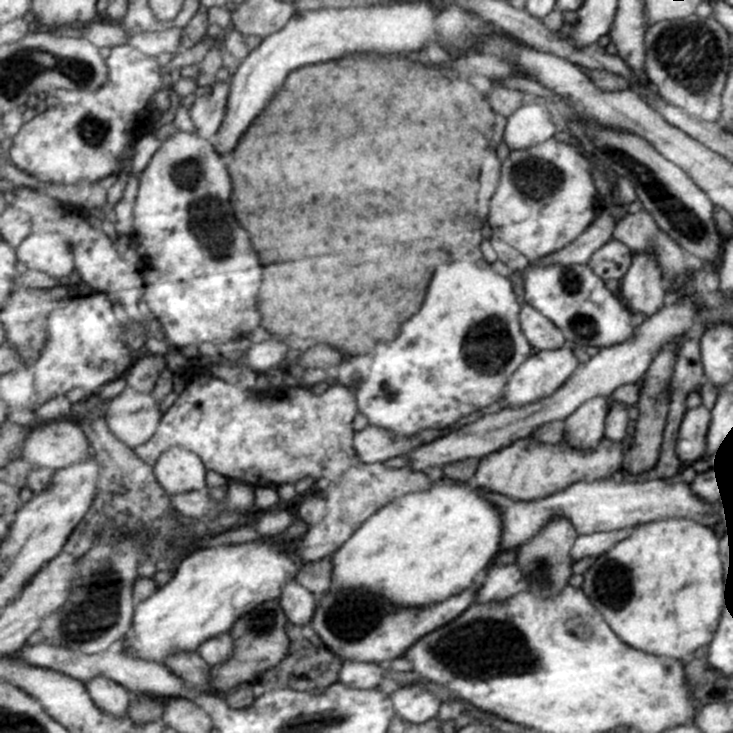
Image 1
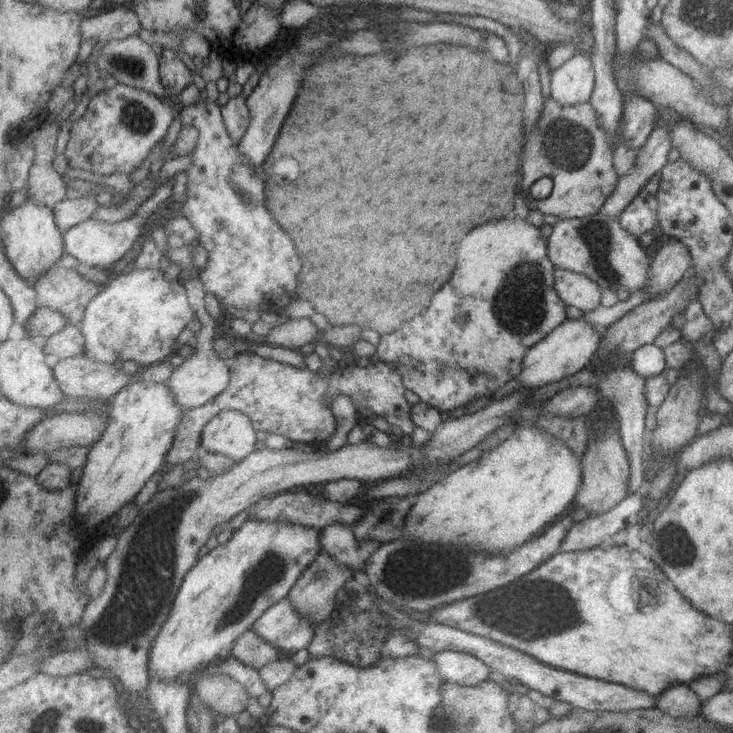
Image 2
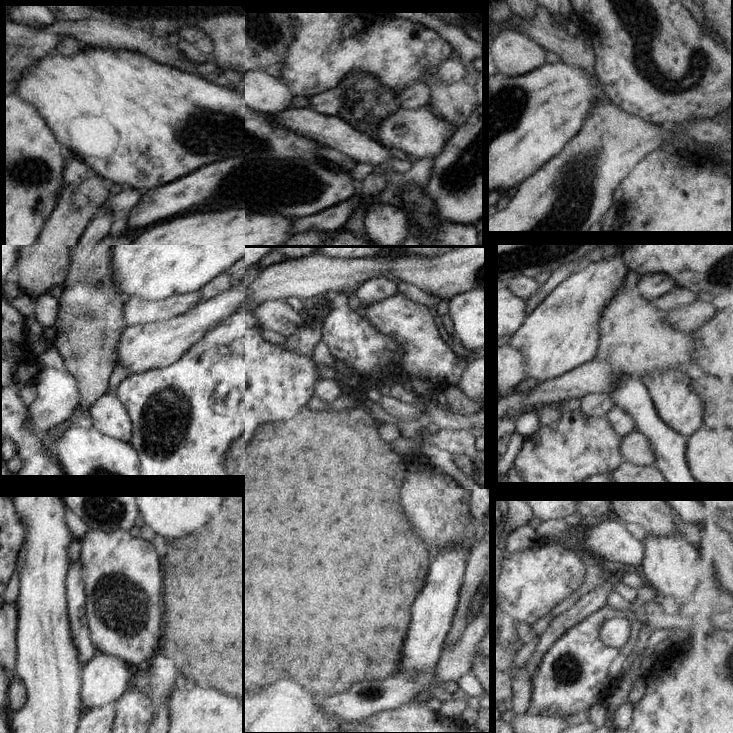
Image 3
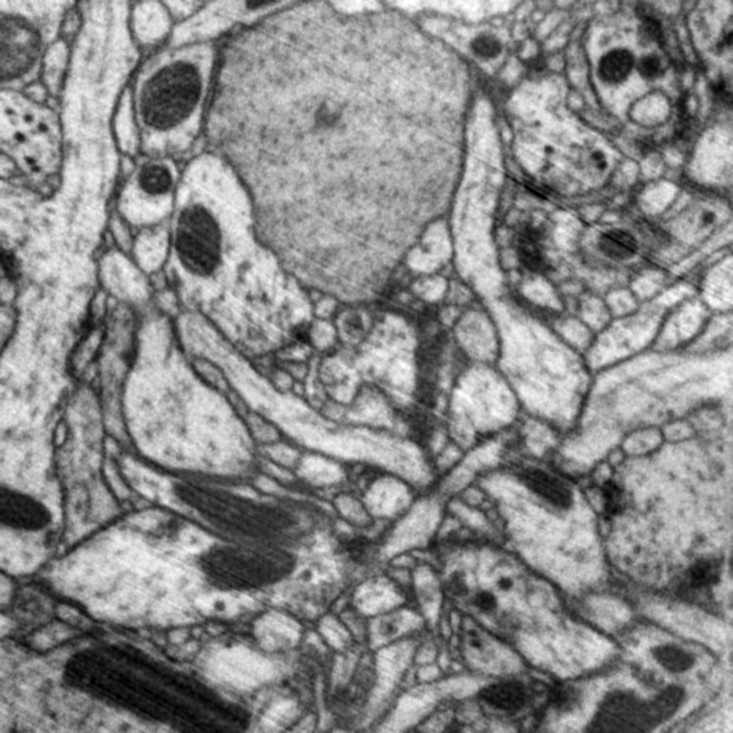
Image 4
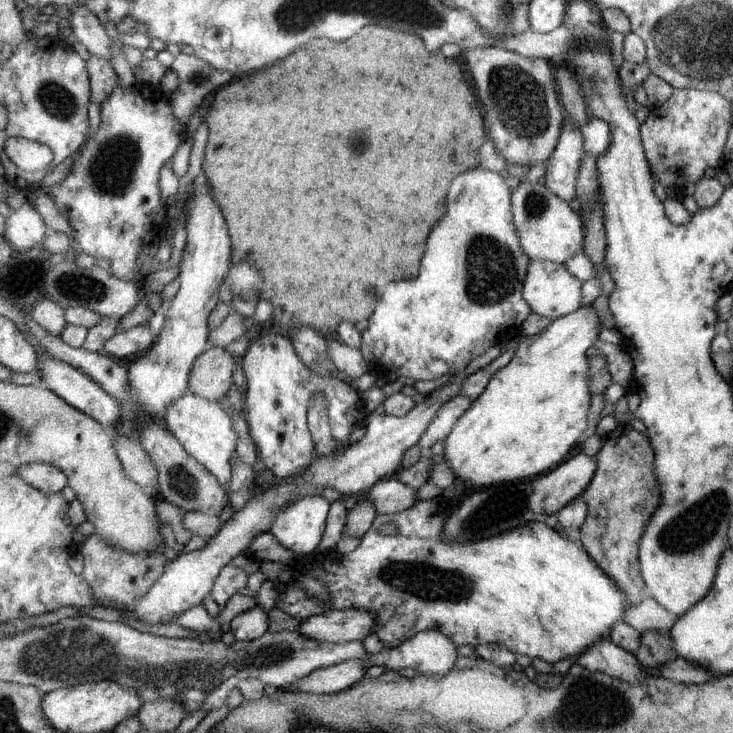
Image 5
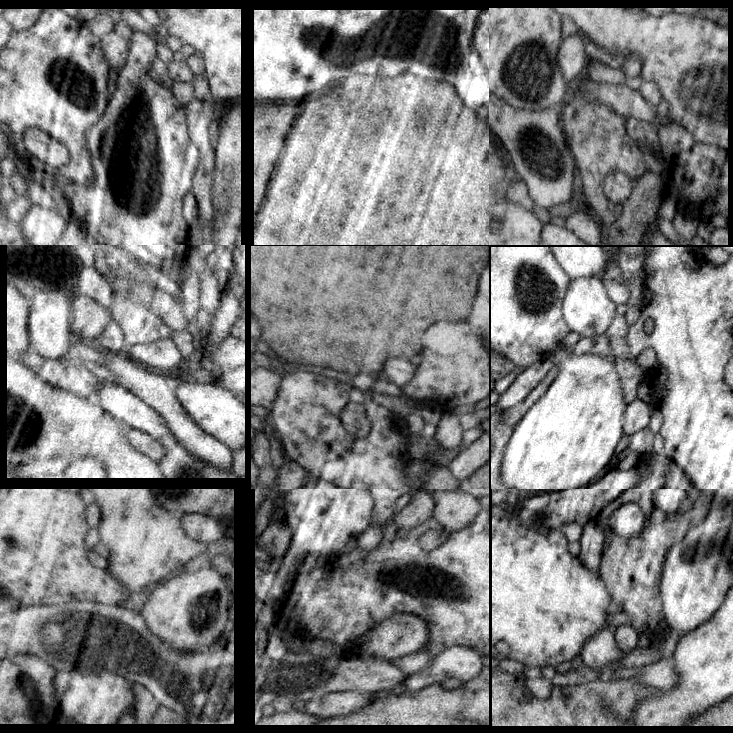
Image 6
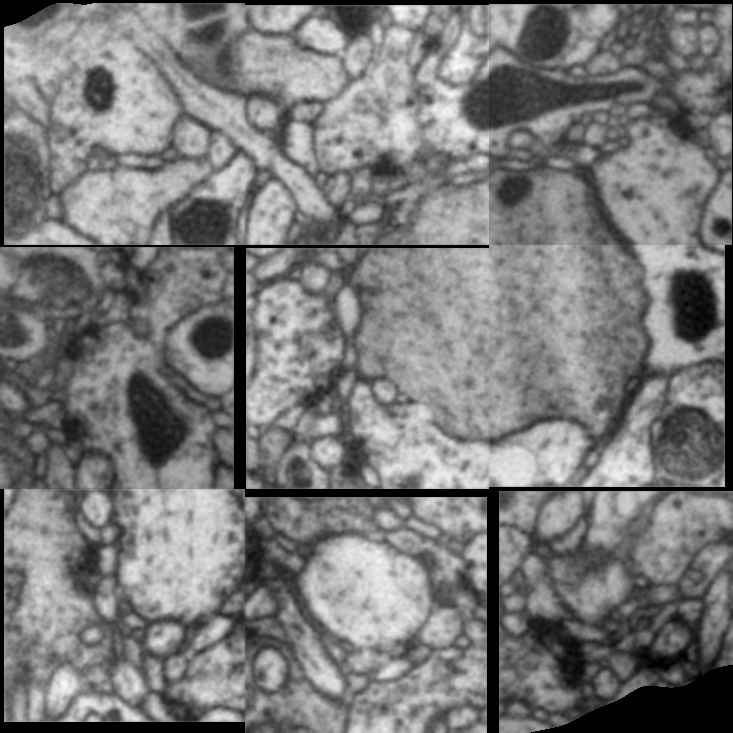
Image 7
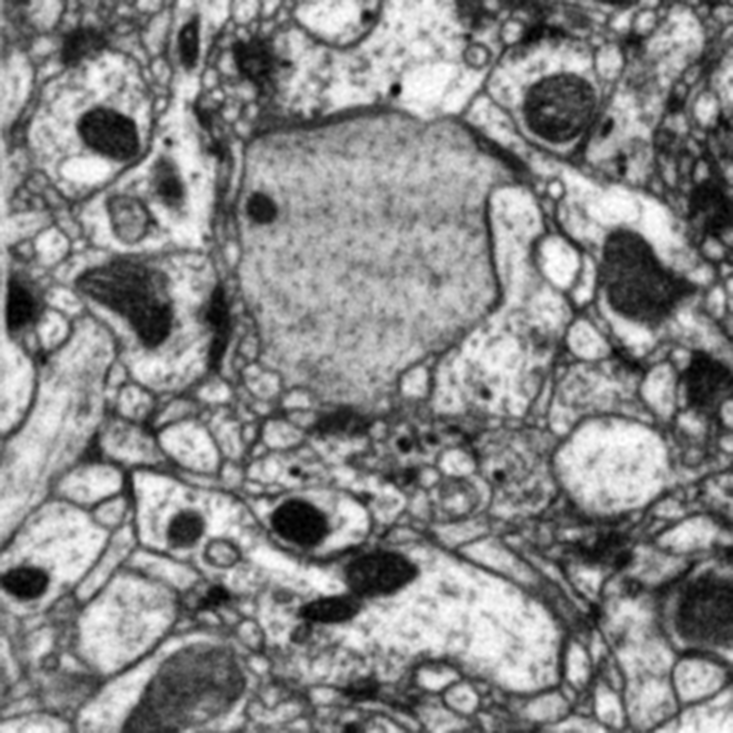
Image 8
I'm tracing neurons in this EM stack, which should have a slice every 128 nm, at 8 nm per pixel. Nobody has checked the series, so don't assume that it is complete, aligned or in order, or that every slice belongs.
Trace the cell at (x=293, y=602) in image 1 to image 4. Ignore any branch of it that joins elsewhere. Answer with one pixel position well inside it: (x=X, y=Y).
(x=387, y=499)

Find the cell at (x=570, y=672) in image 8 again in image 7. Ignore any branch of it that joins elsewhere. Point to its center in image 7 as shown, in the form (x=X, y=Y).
(x=162, y=640)

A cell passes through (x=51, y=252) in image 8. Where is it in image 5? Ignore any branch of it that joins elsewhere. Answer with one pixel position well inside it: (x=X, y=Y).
(x=25, y=229)

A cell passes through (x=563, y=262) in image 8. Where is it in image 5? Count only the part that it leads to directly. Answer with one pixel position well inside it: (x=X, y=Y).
(x=548, y=228)

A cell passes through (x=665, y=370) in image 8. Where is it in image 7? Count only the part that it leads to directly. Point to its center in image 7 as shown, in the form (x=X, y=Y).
(x=443, y=628)

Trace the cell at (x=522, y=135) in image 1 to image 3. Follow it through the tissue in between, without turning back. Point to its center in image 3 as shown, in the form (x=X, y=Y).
(x=103, y=679)

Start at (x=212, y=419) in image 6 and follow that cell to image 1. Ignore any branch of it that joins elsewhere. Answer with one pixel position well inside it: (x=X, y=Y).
(x=180, y=472)

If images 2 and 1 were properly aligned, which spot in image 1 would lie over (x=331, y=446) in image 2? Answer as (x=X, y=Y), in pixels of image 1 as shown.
(x=277, y=481)

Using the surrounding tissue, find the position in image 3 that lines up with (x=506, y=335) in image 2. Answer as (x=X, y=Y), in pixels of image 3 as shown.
(x=184, y=379)

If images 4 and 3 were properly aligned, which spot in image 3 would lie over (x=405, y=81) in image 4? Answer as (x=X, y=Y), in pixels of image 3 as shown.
(x=356, y=622)

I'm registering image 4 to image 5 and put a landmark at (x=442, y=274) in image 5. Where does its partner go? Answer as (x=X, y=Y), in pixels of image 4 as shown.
(x=236, y=239)

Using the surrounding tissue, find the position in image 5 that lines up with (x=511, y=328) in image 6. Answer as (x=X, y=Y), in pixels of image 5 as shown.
(x=463, y=306)

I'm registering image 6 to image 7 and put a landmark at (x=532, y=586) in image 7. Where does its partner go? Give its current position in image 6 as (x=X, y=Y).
(x=621, y=288)

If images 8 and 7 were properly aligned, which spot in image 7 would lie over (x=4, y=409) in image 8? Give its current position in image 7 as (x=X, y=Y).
(x=251, y=13)

